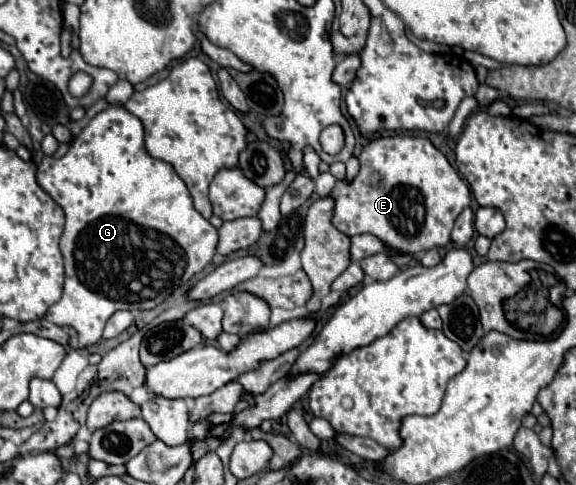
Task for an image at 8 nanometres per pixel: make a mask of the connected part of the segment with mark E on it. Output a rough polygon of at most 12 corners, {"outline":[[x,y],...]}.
{"outline":[[425,137],[371,141],[333,225],[445,247],[471,191]]}

